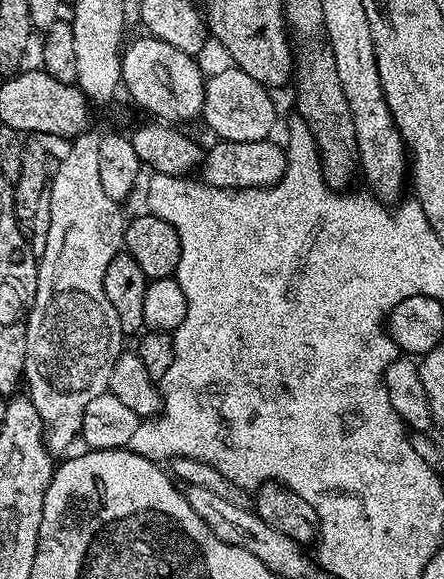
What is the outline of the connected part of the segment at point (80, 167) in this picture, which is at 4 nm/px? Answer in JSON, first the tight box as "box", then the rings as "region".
{"box":[25,129,125,457],"region":[[[88,129],[70,140],[67,156],[50,176],[51,226],[49,237],[45,237],[45,249],[37,259],[37,293],[25,329],[25,391],[43,422],[47,450],[55,457],[70,452],[71,442],[80,438],[81,421],[89,401],[108,394],[113,365],[125,350],[121,321],[117,321],[117,312],[113,310],[113,305],[109,305],[109,297],[105,297],[105,269],[109,269],[109,261],[124,250],[125,214],[119,208],[122,206],[109,197],[101,185],[98,162],[100,136],[94,135],[93,131]]]}

